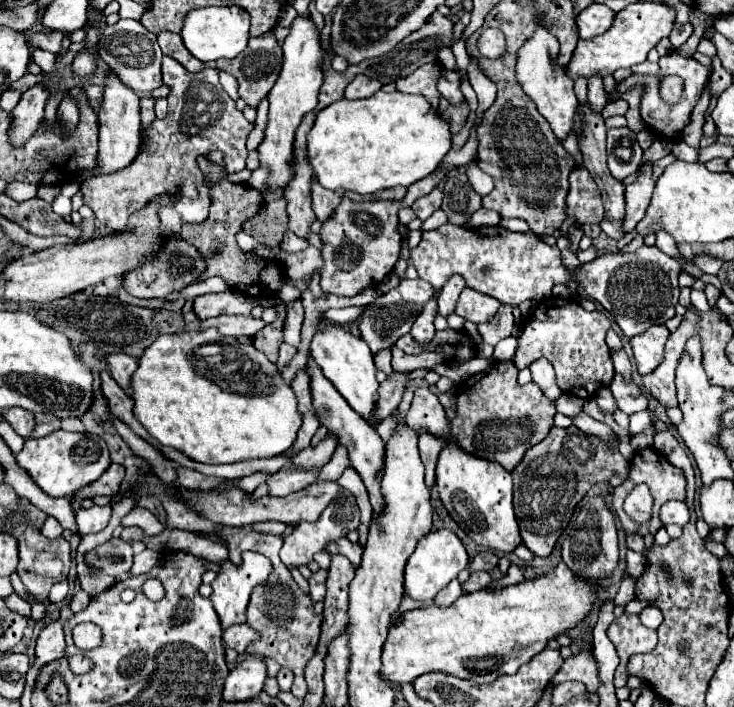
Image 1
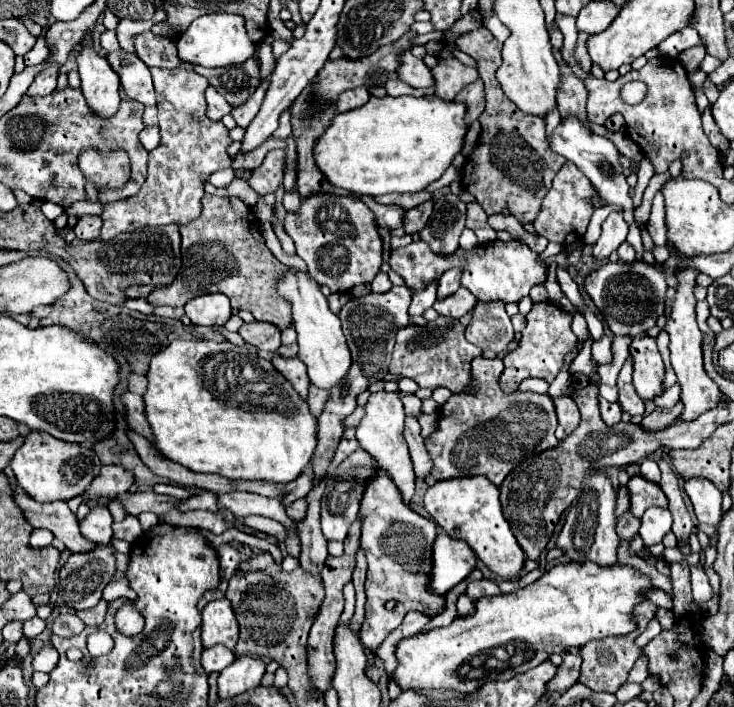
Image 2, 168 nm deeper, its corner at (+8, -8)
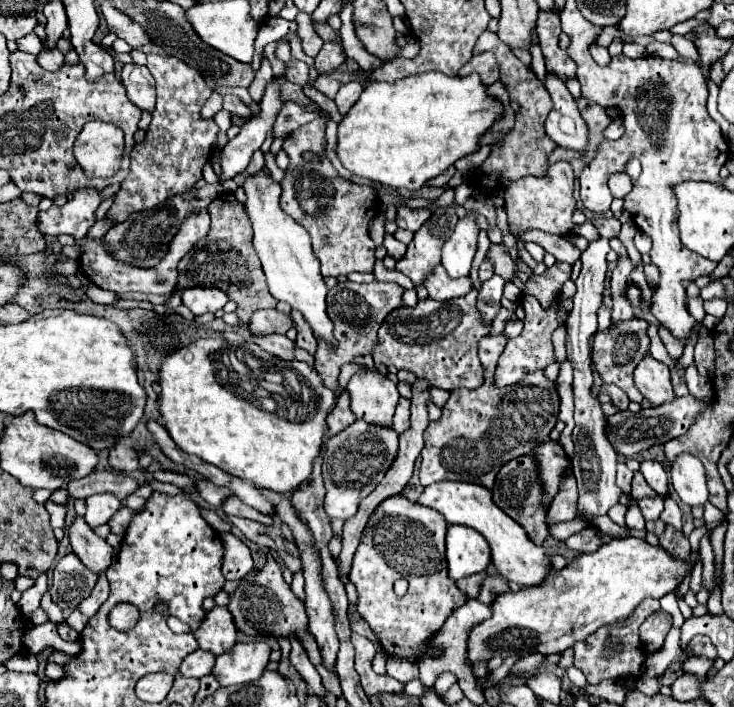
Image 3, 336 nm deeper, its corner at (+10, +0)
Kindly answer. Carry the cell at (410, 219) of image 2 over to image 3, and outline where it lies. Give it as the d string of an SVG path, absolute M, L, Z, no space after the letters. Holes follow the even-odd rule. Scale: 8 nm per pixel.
M399 207L397 209L397 225L401 229L409 229L409 231L417 231L427 219L429 219L431 211L427 207L421 209L409 209L409 207Z

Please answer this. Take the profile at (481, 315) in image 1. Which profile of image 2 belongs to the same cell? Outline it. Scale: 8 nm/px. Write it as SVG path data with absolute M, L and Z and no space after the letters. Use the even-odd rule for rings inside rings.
M459 289L457 293L445 297L445 299L439 299L435 301L433 309L439 313L439 315L447 315L447 317L455 317L455 319L461 319L467 311L471 311L473 307L477 305L477 299L473 297L473 293L469 289Z

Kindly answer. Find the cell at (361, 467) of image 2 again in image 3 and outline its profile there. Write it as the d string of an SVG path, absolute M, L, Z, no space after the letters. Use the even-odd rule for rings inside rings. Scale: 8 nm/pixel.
M359 419L329 439L323 461L323 481L327 489L325 513L329 519L347 521L357 513L361 497L369 495L375 489L375 485L385 477L387 467L397 457L397 437L399 435L393 429L375 427Z

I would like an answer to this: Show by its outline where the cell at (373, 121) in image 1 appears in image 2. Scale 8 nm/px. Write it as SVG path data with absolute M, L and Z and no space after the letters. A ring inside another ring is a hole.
M401 95L401 97L371 97L363 107L335 115L331 127L315 145L315 163L325 173L329 183L359 195L385 195L385 193L415 193L423 191L429 183L439 179L451 165L455 155L463 149L469 125L465 123L465 103L445 101L437 95Z

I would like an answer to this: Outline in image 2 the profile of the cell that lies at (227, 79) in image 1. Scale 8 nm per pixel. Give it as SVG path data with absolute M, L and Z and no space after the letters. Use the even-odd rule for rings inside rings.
M209 87L207 89L207 117L211 119L211 121L219 121L223 115L227 115L227 113L231 113L231 105L225 101L225 97L223 95L219 95L213 87Z

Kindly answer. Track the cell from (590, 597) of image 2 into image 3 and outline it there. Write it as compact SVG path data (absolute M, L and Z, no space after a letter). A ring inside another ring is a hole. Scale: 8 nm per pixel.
M629 537L629 539L611 539L607 545L601 545L593 553L583 553L575 557L565 569L557 573L549 573L547 579L541 585L523 587L519 591L507 591L497 595L497 599L489 605L491 617L473 625L469 631L469 663L475 661L489 661L493 657L527 657L531 653L563 653L565 649L573 647L577 641L583 641L591 633L595 633L599 627L617 623L627 619L633 609L645 601L645 599L661 599L667 593L673 593L677 585L683 581L687 569L695 563L697 555L691 555L689 559L677 561L671 555L667 555L661 547L653 547L643 539Z

